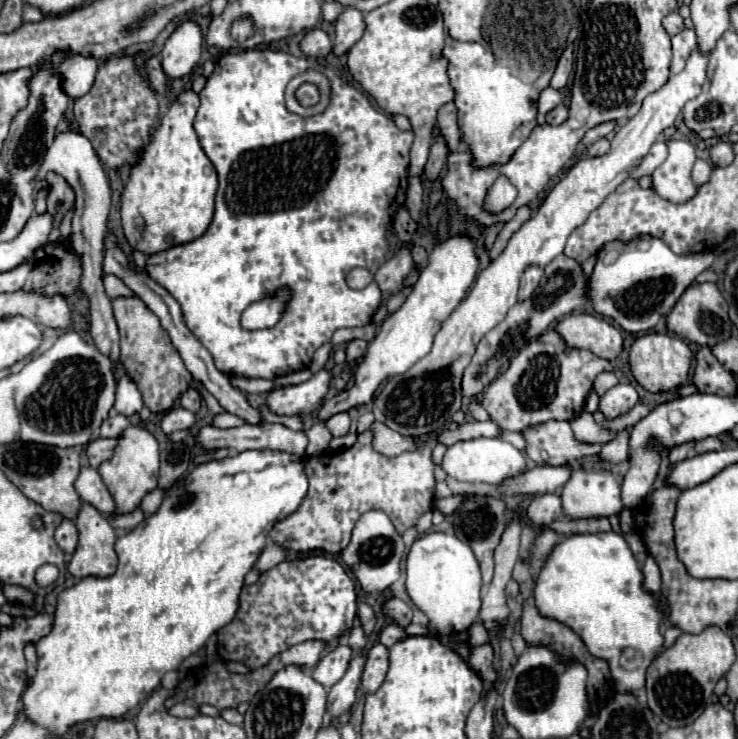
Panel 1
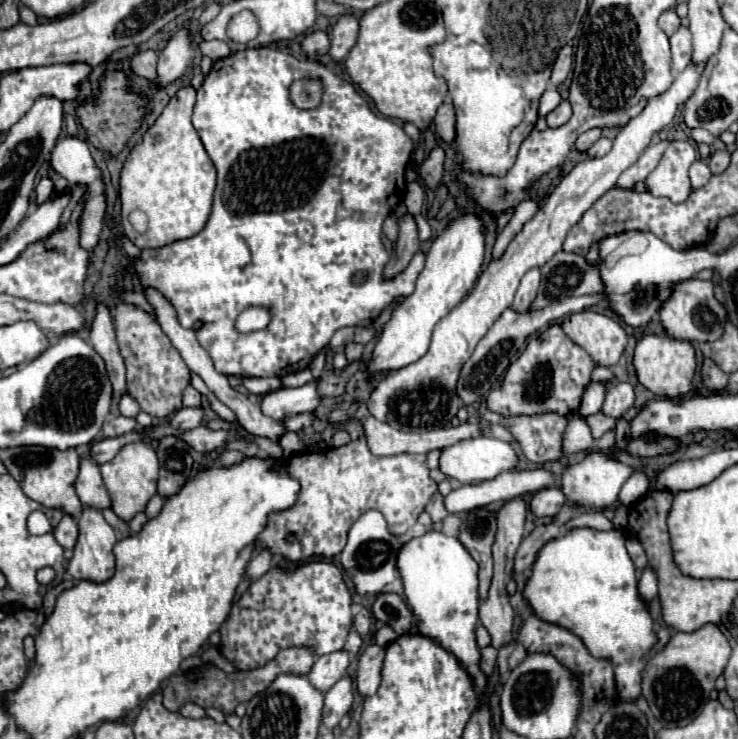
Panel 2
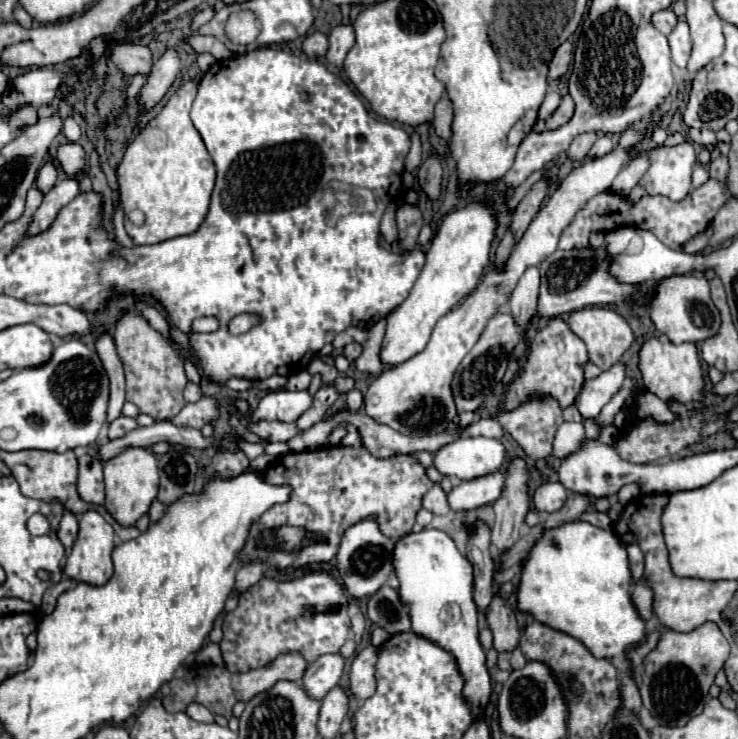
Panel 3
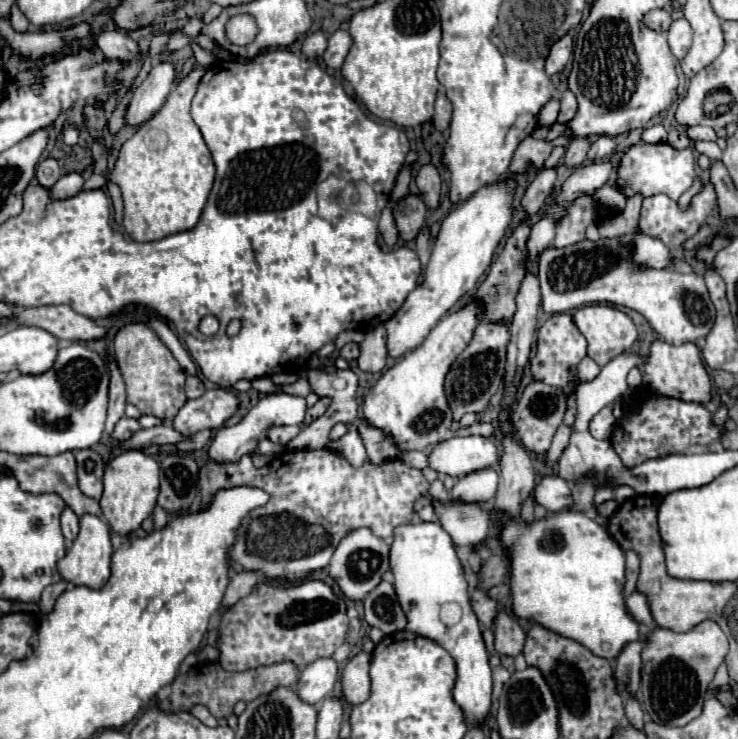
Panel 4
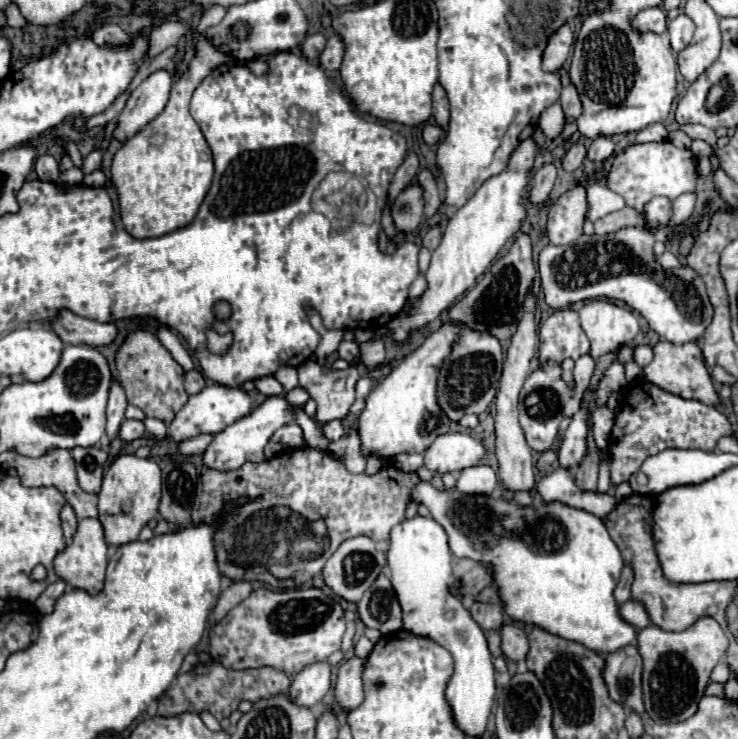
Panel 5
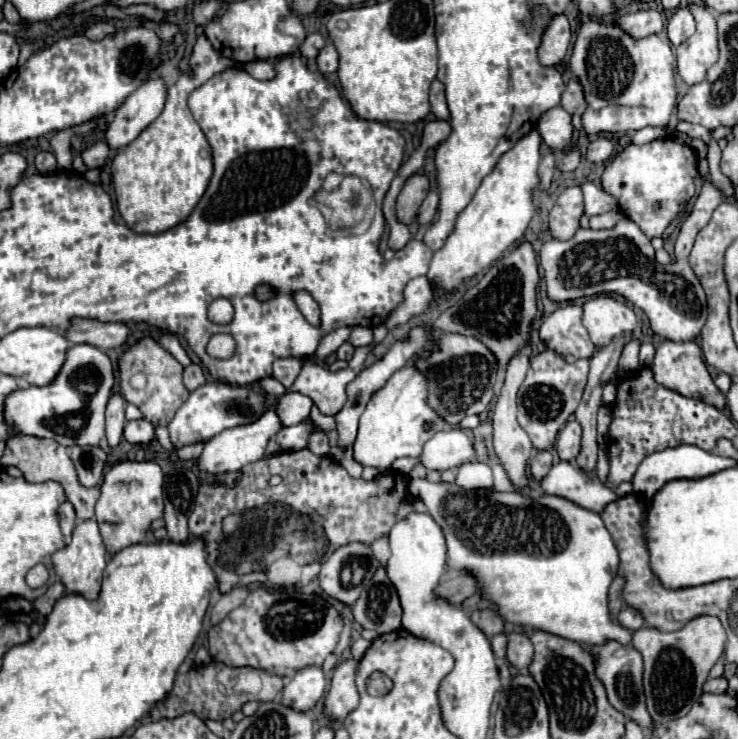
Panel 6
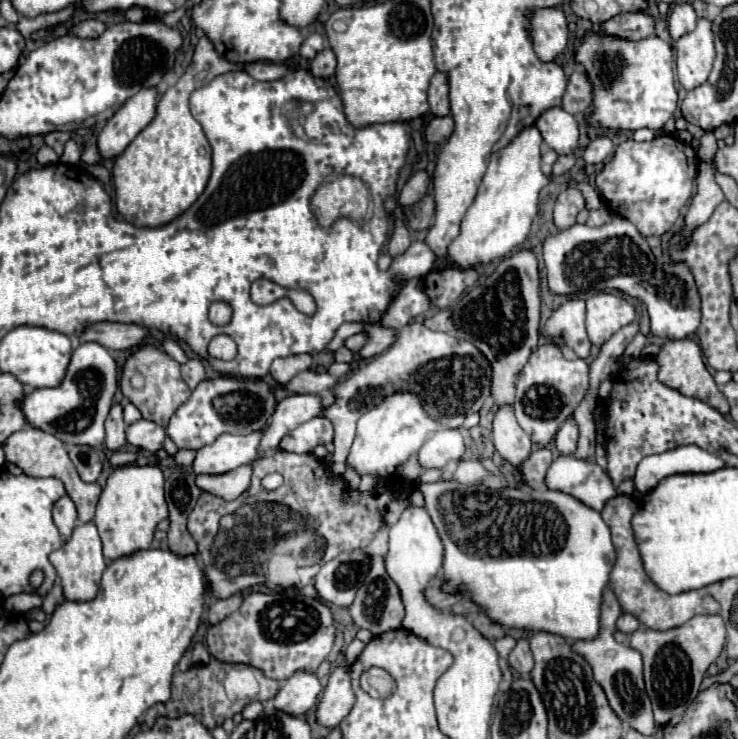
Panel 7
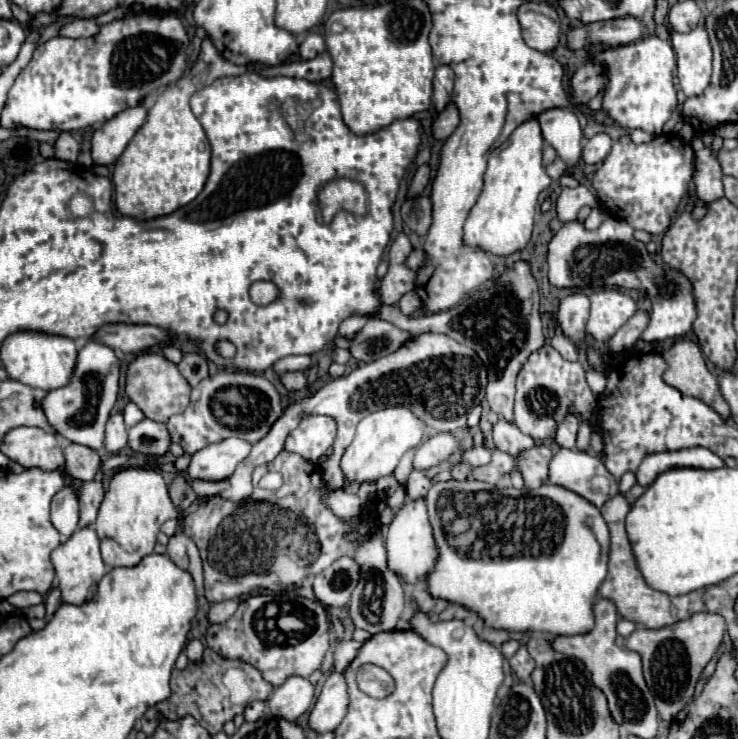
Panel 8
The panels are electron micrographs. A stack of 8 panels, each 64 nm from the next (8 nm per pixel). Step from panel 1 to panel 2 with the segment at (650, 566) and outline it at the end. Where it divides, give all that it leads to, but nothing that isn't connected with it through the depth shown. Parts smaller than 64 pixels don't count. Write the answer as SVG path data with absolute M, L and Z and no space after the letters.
M648 566L642 576L640 576L640 582L638 582L638 592L640 596L644 598L644 602L650 602L656 594L658 594L658 576L656 572Z

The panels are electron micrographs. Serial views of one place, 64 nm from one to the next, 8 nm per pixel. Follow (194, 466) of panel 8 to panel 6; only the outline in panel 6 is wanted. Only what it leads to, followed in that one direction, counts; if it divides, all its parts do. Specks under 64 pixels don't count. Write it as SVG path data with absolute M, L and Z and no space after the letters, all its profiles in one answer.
M270 404L262 416L258 416L252 424L242 424L236 428L228 428L222 434L214 436L204 444L204 450L198 458L200 470L208 474L226 474L226 472L238 472L242 466L262 460L268 440L280 430L280 416L276 412L276 404Z

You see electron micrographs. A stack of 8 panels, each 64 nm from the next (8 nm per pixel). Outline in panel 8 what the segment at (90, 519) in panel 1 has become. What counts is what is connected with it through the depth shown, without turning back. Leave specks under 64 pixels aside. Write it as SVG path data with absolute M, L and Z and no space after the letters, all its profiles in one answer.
M92 526L88 528L78 528L68 542L60 544L52 552L52 564L56 570L56 576L60 580L60 590L62 590L62 600L68 604L84 604L94 598L96 588L100 578L106 574L106 564L102 562L100 556L100 538Z

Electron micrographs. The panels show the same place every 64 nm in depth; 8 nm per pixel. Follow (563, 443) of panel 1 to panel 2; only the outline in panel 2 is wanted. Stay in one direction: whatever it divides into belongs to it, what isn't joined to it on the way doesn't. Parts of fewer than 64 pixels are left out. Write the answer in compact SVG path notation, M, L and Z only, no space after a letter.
M486 410L482 420L490 424L506 426L522 446L526 458L534 464L558 462L564 456L562 442L566 432L566 418L558 414L542 414L542 416L518 416L518 418L502 418Z

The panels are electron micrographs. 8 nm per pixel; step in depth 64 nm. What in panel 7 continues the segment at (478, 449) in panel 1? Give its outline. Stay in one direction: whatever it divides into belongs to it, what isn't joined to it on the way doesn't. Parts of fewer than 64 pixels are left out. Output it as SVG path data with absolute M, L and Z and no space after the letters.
M438 430L418 452L418 462L424 470L446 468L450 462L460 462L466 456L466 444L458 430Z

